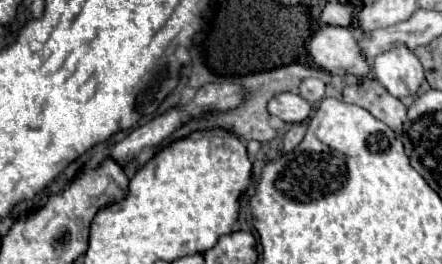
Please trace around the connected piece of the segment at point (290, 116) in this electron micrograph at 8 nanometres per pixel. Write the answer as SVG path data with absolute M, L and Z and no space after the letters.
M281 92L273 96L267 104L269 114L279 116L287 124L299 124L305 122L311 116L311 106L307 100L303 100L295 92Z

